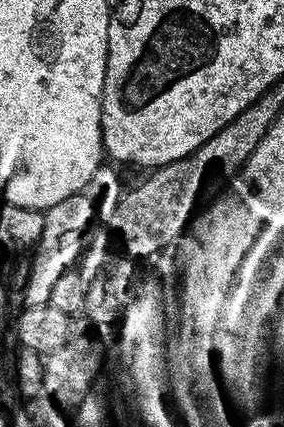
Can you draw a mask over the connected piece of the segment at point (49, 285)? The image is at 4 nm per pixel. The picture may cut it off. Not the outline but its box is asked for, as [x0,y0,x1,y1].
[22,192,98,307]

